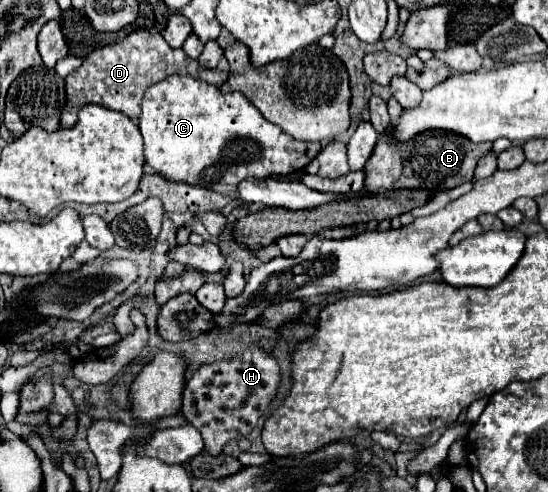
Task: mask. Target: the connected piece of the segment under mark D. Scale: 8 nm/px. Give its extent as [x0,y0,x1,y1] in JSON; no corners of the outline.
[61,30,199,128]

